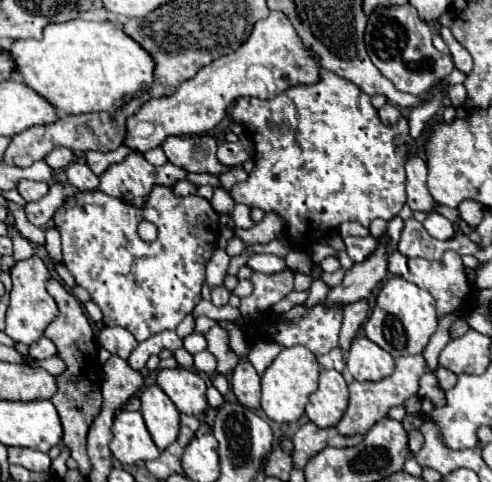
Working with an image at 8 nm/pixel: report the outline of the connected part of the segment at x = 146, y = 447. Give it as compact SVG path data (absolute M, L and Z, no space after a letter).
M117 411L111 427L113 439L111 439L111 453L121 463L137 463L137 461L149 461L157 459L159 449L153 443L145 421L139 411Z

